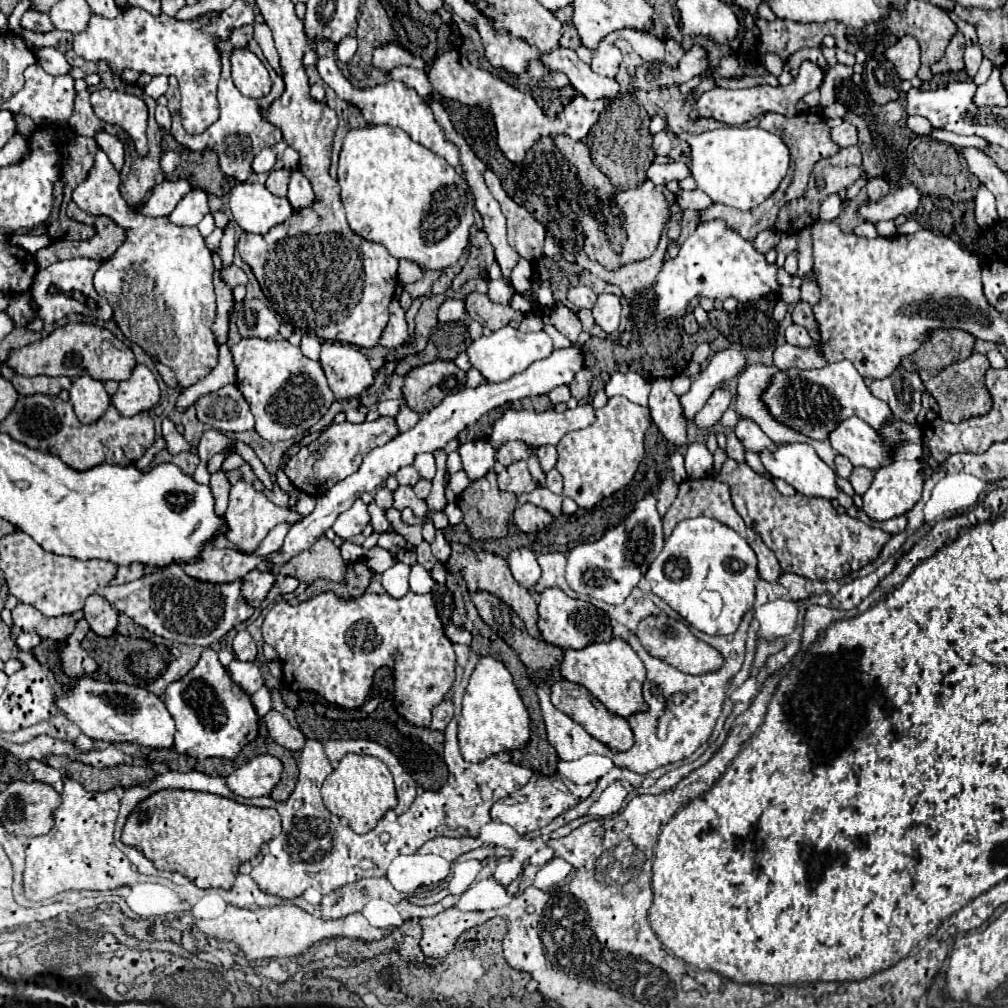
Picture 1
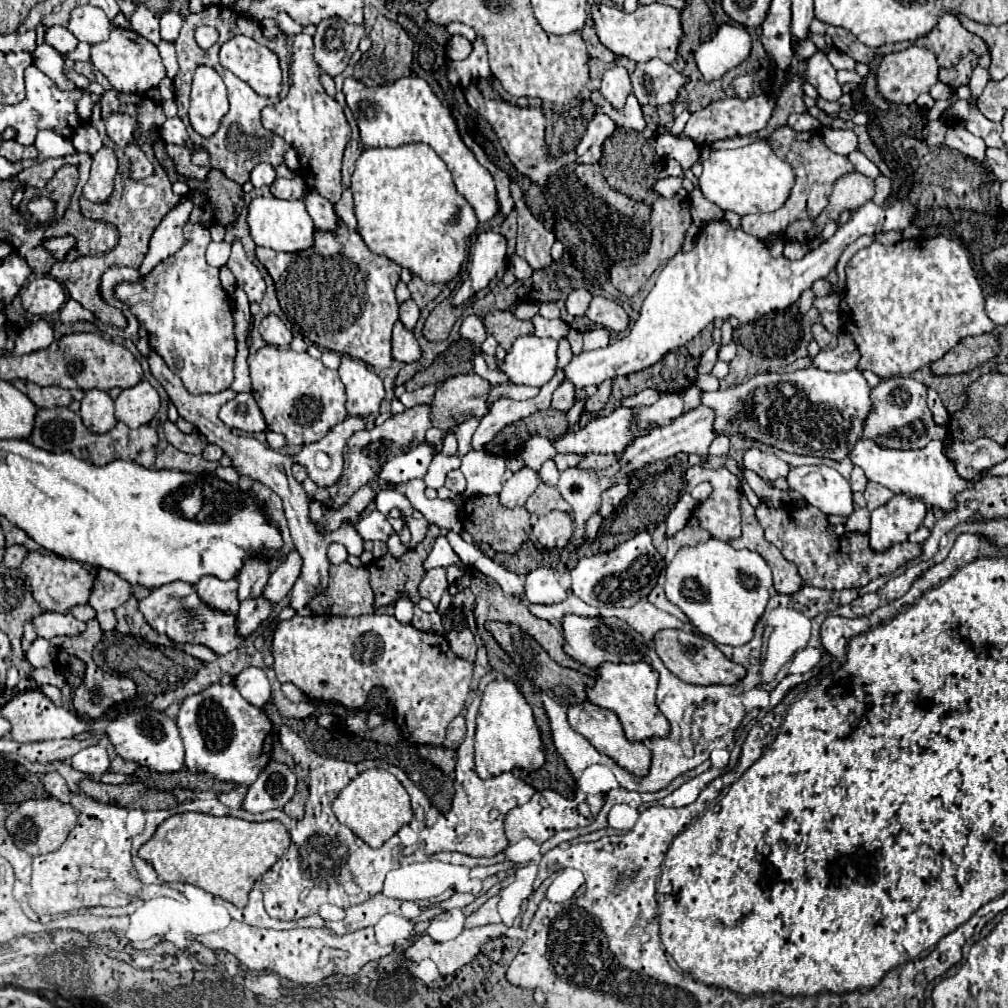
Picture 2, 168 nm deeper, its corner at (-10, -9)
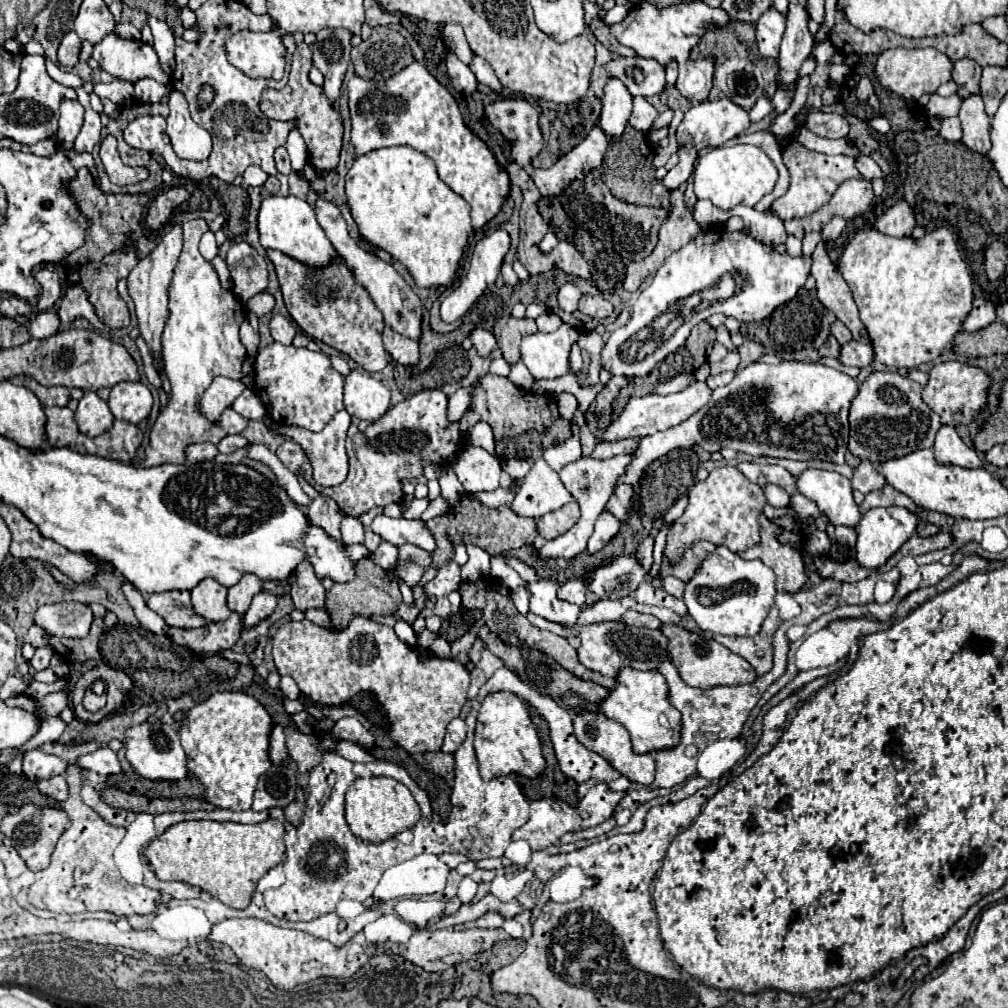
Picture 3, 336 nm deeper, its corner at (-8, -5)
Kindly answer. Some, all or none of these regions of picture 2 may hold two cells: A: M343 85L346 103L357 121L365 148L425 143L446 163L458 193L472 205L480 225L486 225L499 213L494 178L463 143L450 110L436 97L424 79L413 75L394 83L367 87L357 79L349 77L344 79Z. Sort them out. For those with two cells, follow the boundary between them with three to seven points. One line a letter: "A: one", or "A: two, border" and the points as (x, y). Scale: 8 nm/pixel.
A: one

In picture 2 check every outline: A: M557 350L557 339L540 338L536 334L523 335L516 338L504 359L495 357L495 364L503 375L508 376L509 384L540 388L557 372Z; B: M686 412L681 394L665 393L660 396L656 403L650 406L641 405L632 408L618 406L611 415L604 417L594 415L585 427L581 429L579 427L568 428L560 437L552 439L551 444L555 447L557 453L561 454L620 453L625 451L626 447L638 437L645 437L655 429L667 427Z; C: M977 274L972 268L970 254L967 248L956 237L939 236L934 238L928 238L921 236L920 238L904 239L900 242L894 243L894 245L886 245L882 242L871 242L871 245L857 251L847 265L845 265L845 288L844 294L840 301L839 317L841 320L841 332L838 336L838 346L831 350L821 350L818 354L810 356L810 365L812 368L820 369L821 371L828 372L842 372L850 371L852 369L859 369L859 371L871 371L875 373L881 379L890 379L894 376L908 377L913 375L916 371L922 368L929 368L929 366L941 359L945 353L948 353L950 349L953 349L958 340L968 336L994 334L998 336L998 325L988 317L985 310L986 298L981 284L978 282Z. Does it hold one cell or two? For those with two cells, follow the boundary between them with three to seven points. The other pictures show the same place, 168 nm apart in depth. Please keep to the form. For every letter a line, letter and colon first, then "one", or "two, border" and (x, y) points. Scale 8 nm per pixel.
A: one
B: two, border (631, 408), (632, 417), (628, 425), (631, 441)
C: two, border (840, 332), (846, 332), (855, 345), (859, 355), (856, 367)

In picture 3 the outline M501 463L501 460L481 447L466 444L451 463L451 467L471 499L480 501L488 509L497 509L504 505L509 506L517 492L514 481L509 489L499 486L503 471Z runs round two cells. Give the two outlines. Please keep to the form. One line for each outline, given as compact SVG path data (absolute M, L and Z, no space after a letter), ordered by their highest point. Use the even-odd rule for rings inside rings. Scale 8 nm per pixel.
M466 444L458 453L451 467L467 494L498 489L501 460L481 449Z
M513 481L511 484L512 485L509 489L503 489L501 486L499 486L498 489L494 489L494 491L471 493L469 496L475 501L480 501L480 503L488 507L488 509L497 509L497 507L504 505L509 506L517 492L515 482Z

